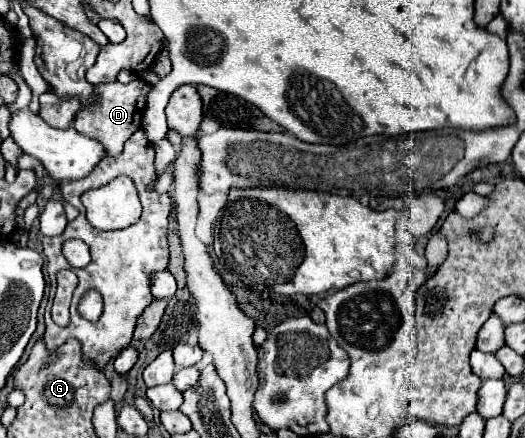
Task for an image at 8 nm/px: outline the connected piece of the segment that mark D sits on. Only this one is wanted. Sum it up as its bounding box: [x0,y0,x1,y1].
[73,78,153,156]

